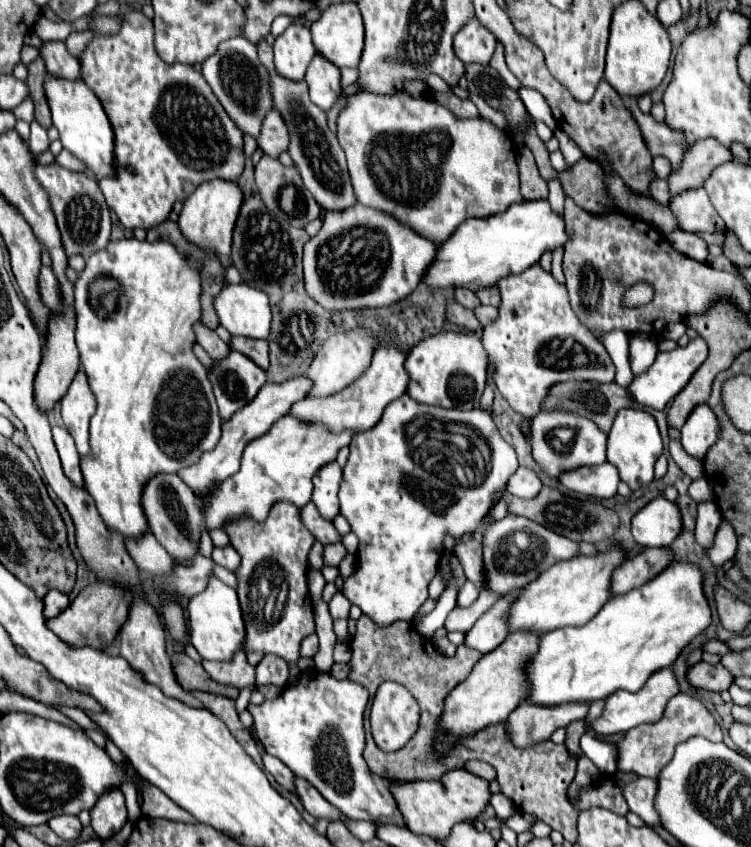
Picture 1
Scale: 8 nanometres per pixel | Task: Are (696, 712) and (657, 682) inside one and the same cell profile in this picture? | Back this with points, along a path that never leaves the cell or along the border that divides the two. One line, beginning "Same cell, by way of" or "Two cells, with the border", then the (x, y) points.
Two cells, with the border (625, 732), (637, 726), (643, 726), (644, 723), (656, 722), (664, 714), (668, 701), (674, 695), (679, 694), (679, 692)

